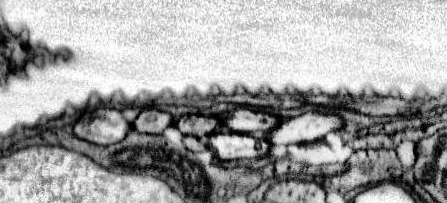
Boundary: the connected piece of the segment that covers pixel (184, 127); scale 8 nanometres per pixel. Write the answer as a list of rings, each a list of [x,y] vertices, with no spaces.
[[[187,115],[181,119],[175,119],[173,123],[183,135],[193,135],[199,141],[207,141],[207,137],[215,131],[219,125],[217,117],[203,117],[203,115]]]

